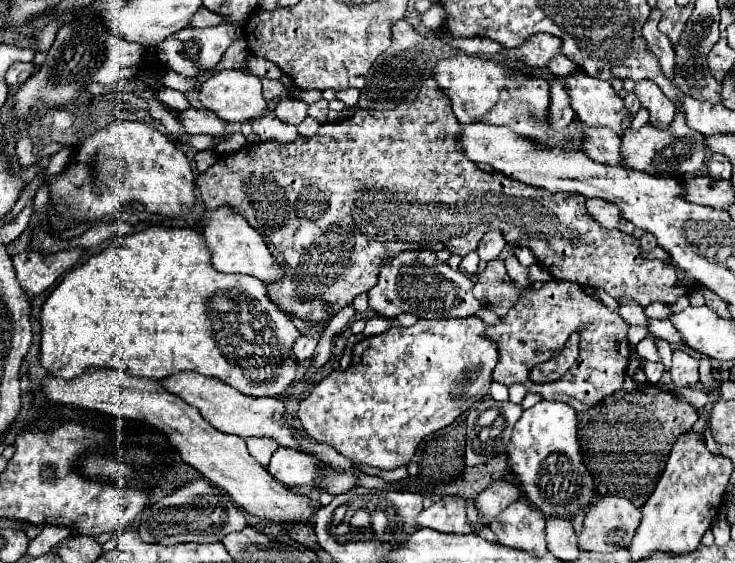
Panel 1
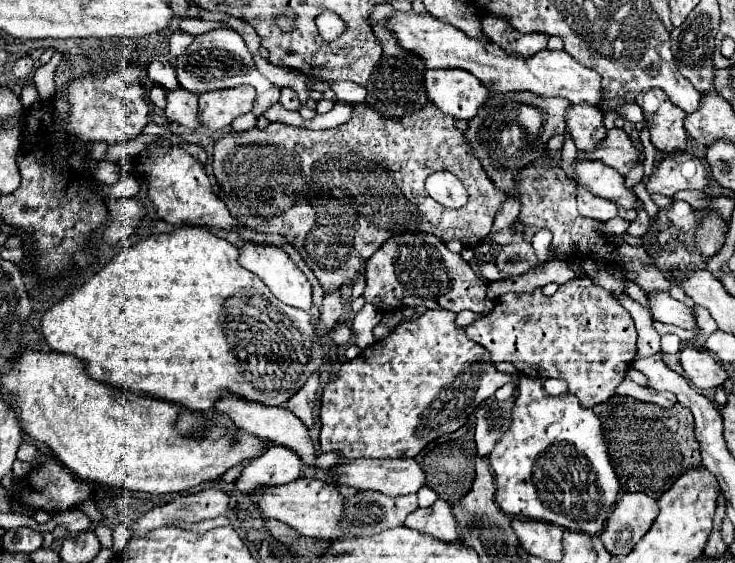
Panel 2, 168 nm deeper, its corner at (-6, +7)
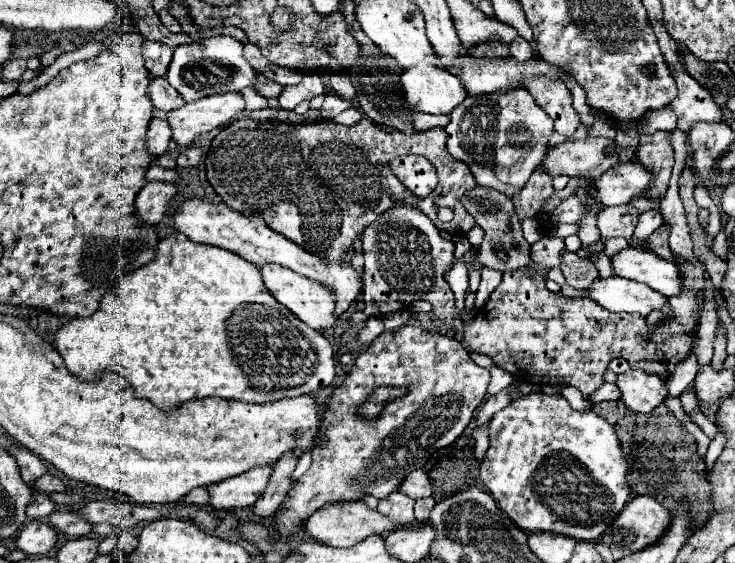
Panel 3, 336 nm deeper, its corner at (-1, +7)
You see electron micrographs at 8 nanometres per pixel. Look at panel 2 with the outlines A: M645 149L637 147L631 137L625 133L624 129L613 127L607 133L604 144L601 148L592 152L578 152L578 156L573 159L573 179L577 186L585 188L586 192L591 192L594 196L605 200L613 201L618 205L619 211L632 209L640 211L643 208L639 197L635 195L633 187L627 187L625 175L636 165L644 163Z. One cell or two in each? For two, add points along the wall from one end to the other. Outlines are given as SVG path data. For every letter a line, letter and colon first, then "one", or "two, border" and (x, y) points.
A: two, border (578, 156), (597, 158), (624, 175)

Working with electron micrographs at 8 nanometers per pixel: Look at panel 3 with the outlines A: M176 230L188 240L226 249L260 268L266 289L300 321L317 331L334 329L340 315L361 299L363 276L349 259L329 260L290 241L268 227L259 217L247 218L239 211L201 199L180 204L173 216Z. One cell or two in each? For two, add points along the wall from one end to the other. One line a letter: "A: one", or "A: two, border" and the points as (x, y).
A: two, border (260, 268), (264, 264), (275, 263), (326, 284), (333, 291), (334, 311), (339, 315)

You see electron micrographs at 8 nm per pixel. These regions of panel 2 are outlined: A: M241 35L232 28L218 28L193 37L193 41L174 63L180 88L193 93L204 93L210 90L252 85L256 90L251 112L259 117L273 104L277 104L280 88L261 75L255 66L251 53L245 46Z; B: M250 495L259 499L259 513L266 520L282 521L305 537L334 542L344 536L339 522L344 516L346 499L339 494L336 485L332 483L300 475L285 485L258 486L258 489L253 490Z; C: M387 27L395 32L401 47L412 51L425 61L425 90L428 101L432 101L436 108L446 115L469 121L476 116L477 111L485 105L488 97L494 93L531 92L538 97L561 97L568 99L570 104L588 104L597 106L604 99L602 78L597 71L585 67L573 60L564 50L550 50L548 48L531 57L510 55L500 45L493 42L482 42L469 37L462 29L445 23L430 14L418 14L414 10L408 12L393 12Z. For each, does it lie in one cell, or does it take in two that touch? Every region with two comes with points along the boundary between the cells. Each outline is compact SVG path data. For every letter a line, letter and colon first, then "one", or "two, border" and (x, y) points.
A: one
B: one
C: two, border (427, 68), (465, 68), (472, 72), (493, 92)

